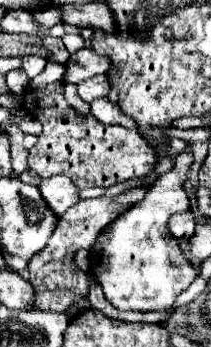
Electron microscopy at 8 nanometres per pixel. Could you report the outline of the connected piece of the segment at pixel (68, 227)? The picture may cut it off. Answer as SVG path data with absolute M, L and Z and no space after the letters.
M134 187L128 189L116 197L100 197L100 199L84 199L78 201L74 207L70 207L60 219L58 225L46 243L42 251L38 251L30 259L30 285L34 287L34 305L32 309L42 309L42 311L66 311L72 305L78 303L78 299L88 295L88 285L90 279L88 275L74 265L74 255L80 249L90 249L98 237L98 233L122 211L128 207L136 205L138 201L144 199L148 187Z

